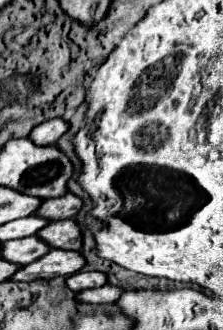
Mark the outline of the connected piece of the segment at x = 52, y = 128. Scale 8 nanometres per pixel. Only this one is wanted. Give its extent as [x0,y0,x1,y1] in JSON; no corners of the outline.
[29,119,69,145]

